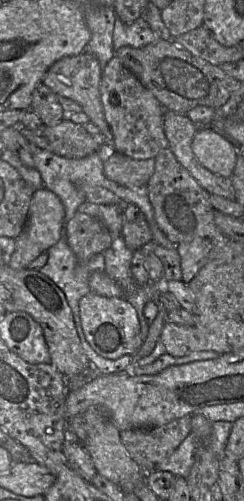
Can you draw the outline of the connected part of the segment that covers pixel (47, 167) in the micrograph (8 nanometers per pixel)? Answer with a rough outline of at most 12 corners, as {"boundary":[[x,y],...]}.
{"boundary":[[33,147],[43,188],[64,205],[65,223],[103,187],[156,221],[146,187],[104,174],[105,152],[72,159]]}

